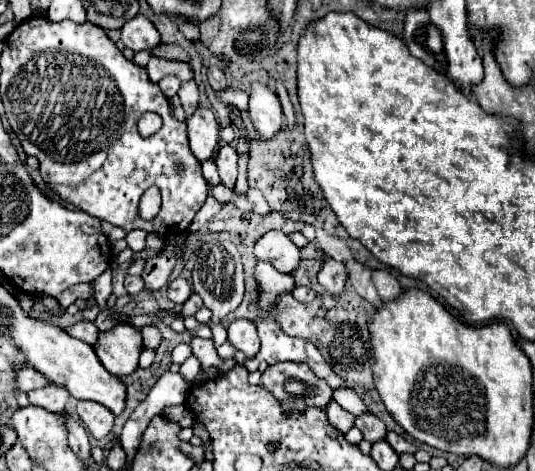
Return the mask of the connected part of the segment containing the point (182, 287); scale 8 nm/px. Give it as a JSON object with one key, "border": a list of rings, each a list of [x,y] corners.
{"border":[[[183,278],[173,280],[173,282],[169,284],[167,296],[169,296],[169,300],[171,300],[171,302],[175,302],[177,306],[185,304],[185,302],[187,302],[187,298],[191,296],[191,286],[189,286],[189,282],[187,282],[187,280],[183,280]]]}

